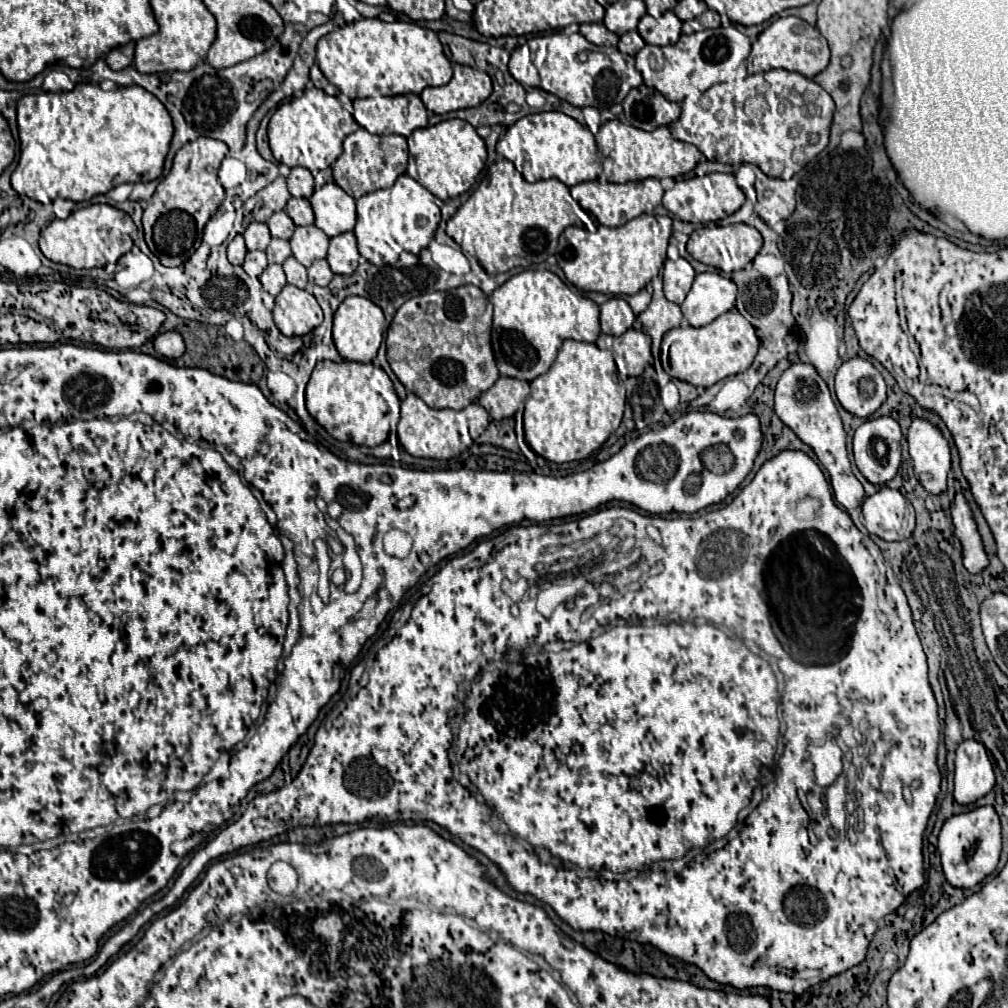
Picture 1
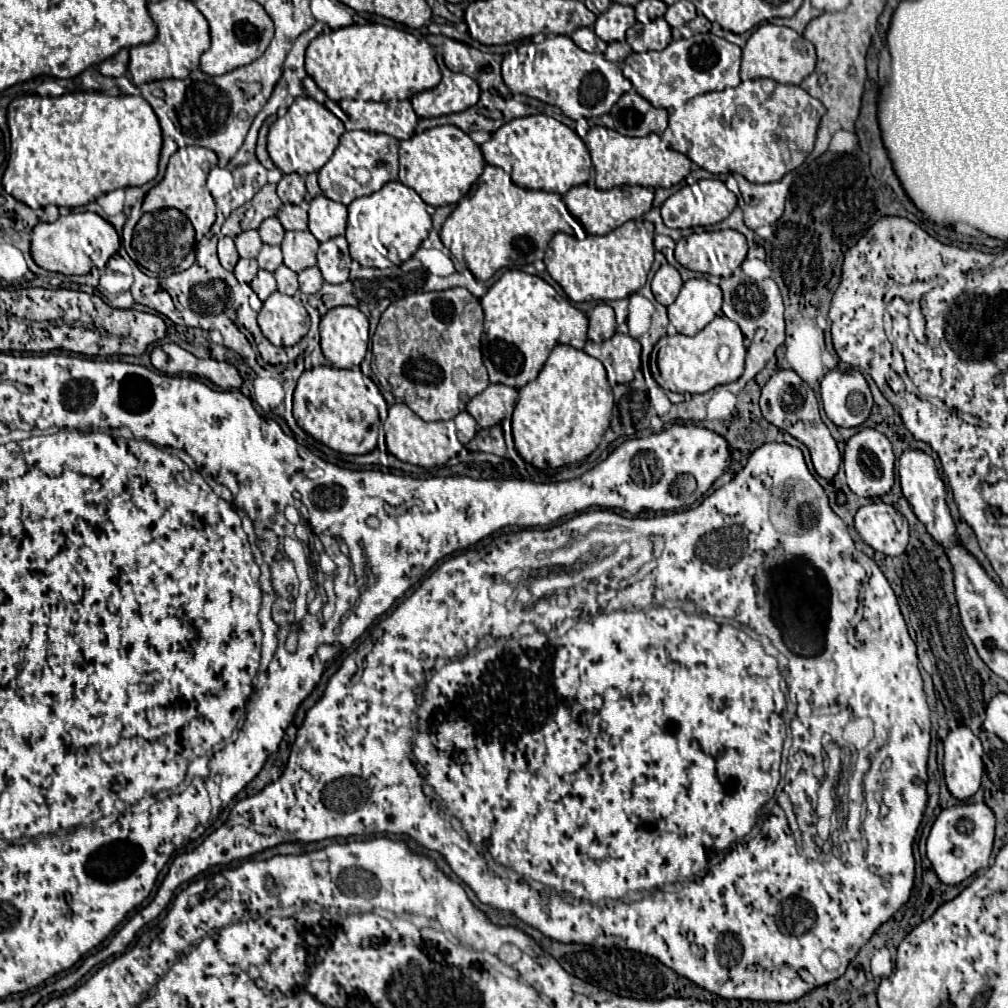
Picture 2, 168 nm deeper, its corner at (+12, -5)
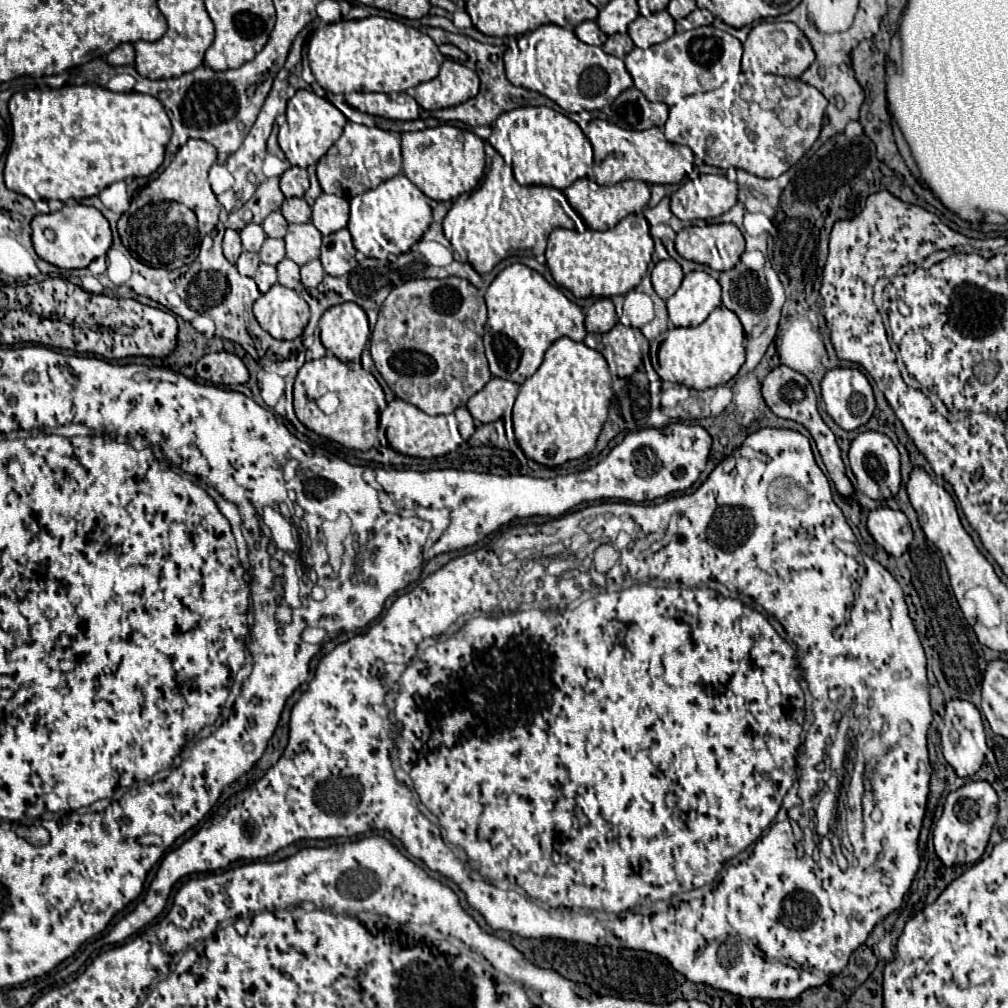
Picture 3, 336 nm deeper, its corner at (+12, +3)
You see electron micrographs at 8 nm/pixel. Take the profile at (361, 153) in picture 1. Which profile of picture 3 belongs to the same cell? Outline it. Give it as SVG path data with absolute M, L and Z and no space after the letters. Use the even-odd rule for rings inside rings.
M347 122L341 138L317 164L317 178L327 194L353 198L401 172L401 134Z

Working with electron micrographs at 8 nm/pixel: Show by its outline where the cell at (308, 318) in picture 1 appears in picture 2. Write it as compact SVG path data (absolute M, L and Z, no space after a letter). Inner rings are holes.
M273 292L257 316L263 336L273 346L293 346L309 332L309 314L301 300Z

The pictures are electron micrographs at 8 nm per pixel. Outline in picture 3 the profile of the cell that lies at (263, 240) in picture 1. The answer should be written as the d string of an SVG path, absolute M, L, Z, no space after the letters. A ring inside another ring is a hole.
M247 224L239 234L241 234L243 250L249 250L249 252L259 252L261 244L267 238L267 234L263 232L263 228L259 224Z

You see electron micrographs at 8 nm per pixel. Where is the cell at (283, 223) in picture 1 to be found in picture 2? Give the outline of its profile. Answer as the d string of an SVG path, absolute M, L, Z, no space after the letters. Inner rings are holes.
M267 218L259 226L259 234L261 234L261 240L265 244L281 244L281 240L285 236L285 230L283 230L283 226L281 226L281 222L277 218Z

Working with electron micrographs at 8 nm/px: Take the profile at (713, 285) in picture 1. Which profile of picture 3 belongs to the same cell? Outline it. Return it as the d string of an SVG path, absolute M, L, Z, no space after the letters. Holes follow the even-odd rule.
M689 272L683 278L679 290L667 300L669 320L675 326L699 326L717 306L721 306L721 288L719 288L719 282L707 272Z

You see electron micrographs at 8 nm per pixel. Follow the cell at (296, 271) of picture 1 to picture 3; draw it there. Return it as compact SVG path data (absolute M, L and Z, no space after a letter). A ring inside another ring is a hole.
M285 258L277 264L277 274L279 274L279 284L283 284L287 288L297 288L301 282L299 266L289 258Z

